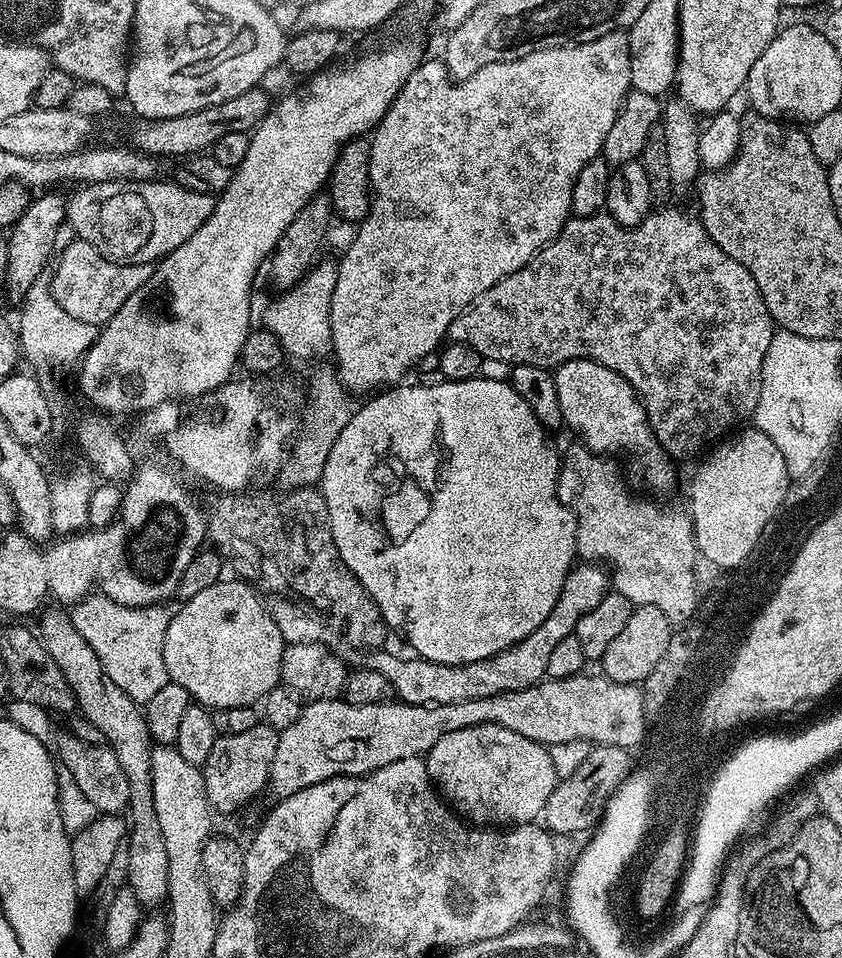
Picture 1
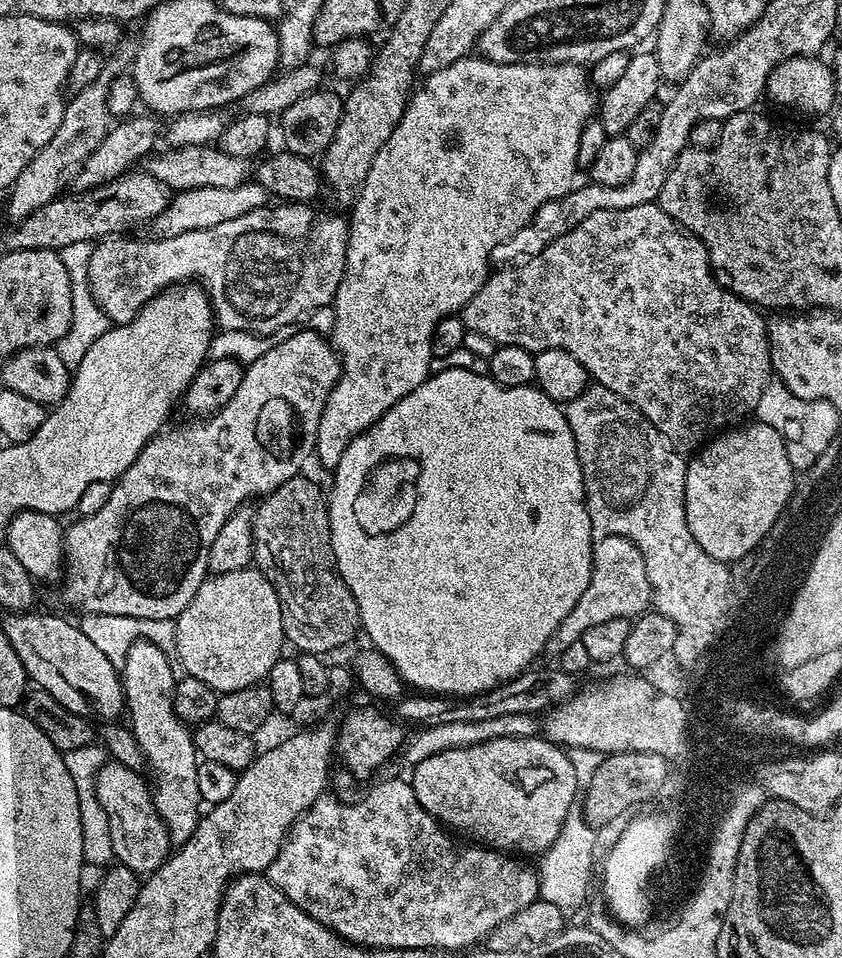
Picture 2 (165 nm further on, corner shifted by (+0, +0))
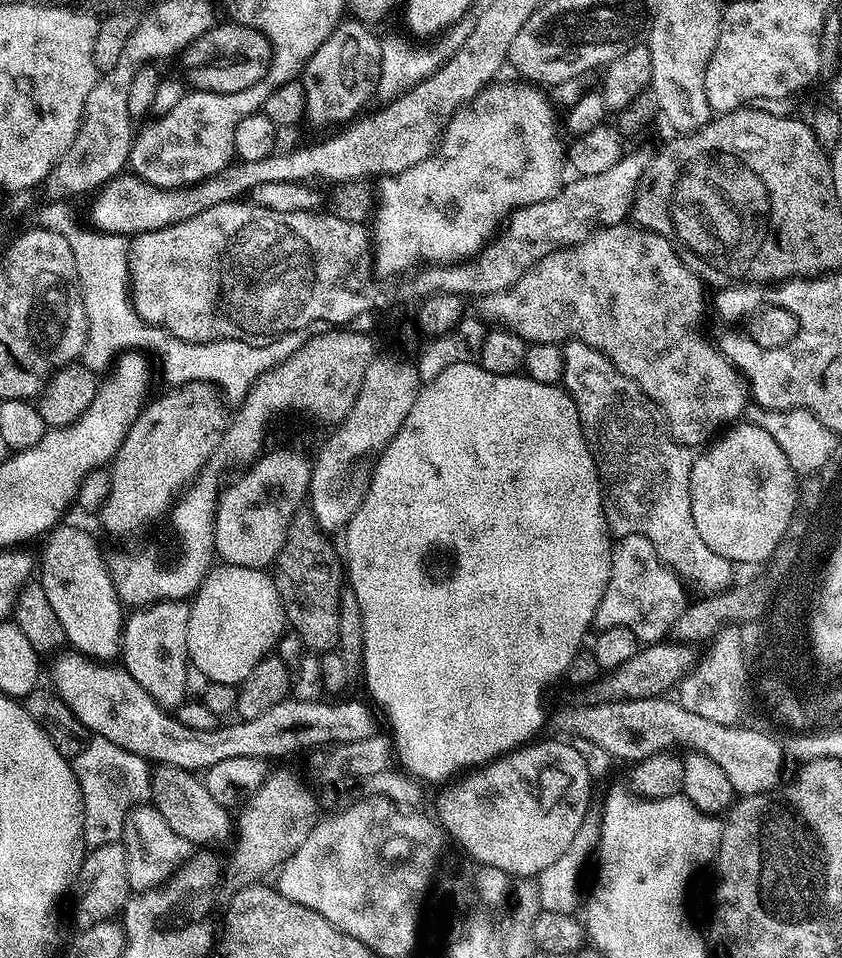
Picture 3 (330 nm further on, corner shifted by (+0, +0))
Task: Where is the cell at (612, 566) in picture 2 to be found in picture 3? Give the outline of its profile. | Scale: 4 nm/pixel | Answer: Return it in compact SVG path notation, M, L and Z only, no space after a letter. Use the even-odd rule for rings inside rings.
M630 534L621 536L615 541L612 549L612 566L610 568L610 582L606 586L606 594L602 596L602 602L596 611L595 627L601 628L625 628L635 634L637 641L641 645L659 644L665 639L664 636L675 629L676 623L686 607L684 601L685 581L676 573L675 570L668 567L660 555L654 550L654 546L645 536Z

